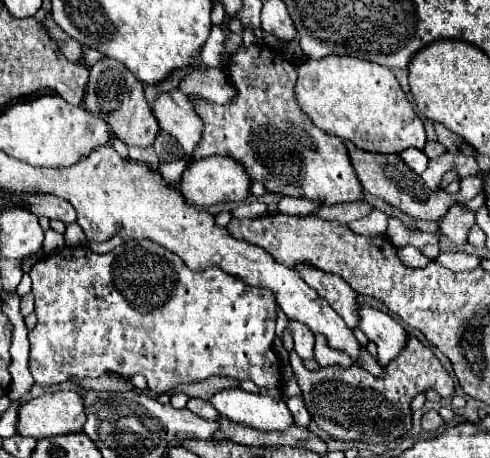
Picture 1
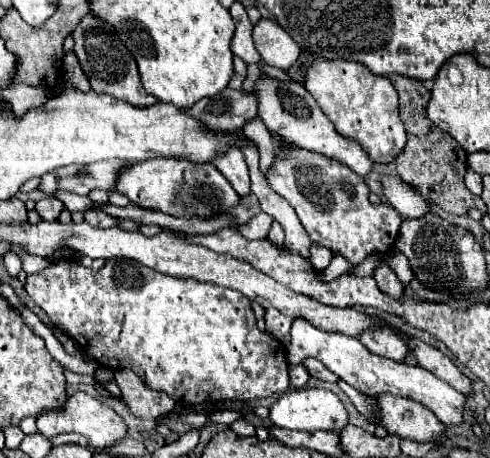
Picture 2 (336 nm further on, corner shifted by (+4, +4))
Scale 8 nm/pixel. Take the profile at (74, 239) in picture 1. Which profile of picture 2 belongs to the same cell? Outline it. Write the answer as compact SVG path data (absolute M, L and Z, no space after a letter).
M50 196L36 202L36 212L38 212L38 216L40 216L42 220L46 220L46 222L56 220L58 214L62 212L62 208L64 208L64 204L62 204L58 198L50 198Z

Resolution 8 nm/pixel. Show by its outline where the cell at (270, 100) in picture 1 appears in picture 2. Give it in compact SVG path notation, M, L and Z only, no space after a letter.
M284 146L276 154L276 162L266 180L290 202L316 246L330 248L334 254L344 256L350 264L360 264L366 256L384 256L392 250L402 216L390 206L370 204L368 186L348 166L304 148Z

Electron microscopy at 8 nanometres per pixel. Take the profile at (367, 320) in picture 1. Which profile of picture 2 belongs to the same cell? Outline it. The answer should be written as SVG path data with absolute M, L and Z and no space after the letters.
M408 342L408 350L418 358L420 366L430 370L432 374L436 374L440 380L448 382L452 388L456 388L458 392L470 396L472 394L472 382L468 376L464 376L456 364L444 356L440 350L436 350L434 346L428 346L426 342Z

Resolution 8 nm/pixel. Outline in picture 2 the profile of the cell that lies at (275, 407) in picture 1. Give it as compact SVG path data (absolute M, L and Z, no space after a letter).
M300 388L290 390L270 408L270 420L278 428L290 428L290 430L344 430L348 426L348 410L340 402L340 398L324 388Z

